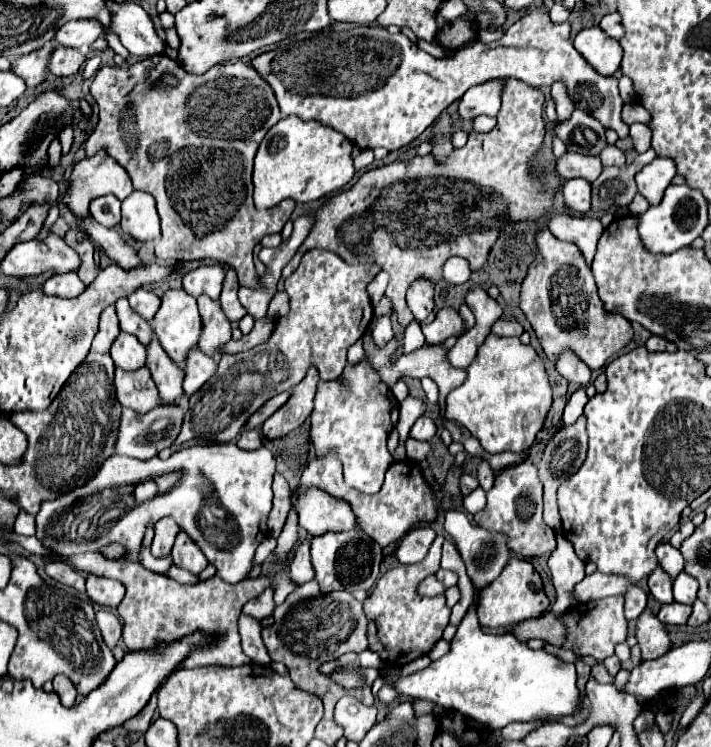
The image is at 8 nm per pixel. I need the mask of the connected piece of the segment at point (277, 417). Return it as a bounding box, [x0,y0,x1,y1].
[262,371,320,439]

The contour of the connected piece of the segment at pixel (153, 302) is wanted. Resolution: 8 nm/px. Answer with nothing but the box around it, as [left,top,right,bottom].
[128,287,160,321]

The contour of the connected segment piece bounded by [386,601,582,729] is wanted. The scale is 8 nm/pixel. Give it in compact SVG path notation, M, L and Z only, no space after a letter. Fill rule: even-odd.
M476 601L468 607L458 625L448 655L408 677L398 677L398 669L388 669L386 675L386 681L394 683L402 695L456 709L488 729L504 729L508 723L516 721L556 723L560 717L578 713L582 703L576 679L574 663L566 663L548 651L530 649L514 635L484 633L478 623Z

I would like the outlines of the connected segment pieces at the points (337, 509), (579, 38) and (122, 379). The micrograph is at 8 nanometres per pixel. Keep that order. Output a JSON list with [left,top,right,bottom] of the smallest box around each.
[[292,487,356,537],[574,27,622,77],[114,367,162,413]]

